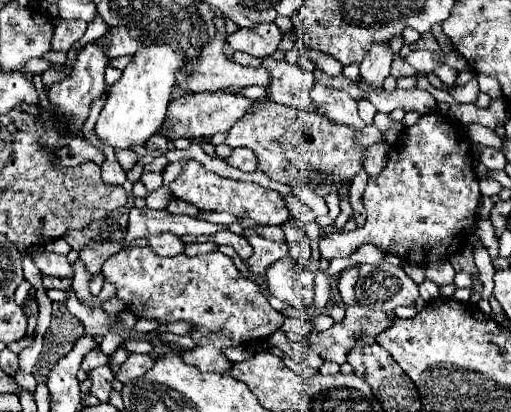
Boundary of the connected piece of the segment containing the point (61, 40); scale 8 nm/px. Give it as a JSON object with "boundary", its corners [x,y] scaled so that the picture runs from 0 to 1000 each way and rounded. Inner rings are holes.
{"boundary":[[[112,44],[106,58],[102,119],[131,129],[141,109],[164,85],[168,61],[172,56],[164,51],[125,51]]]}

